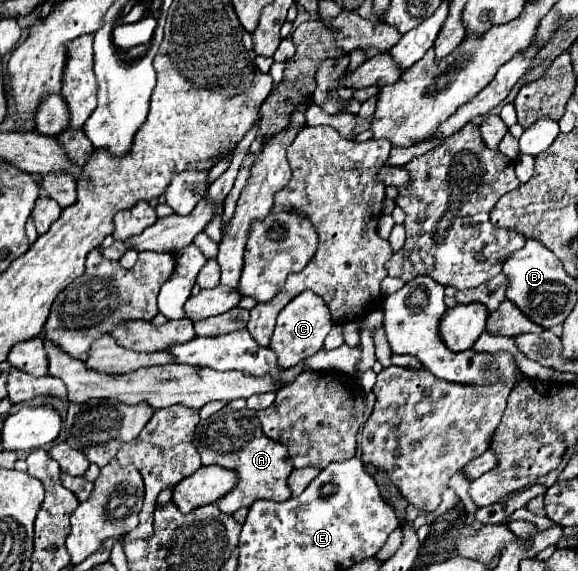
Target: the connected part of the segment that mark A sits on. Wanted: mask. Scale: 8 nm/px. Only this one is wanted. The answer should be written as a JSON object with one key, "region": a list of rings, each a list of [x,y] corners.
{"region":[[[244,399],[230,401],[216,415],[202,419],[200,427],[196,427],[192,443],[200,451],[202,465],[222,465],[238,475],[238,483],[234,485],[234,489],[220,501],[216,501],[222,513],[232,515],[240,507],[250,507],[256,499],[272,499],[272,501],[290,499],[286,479],[288,473],[292,471],[292,463],[288,461],[288,451],[284,445],[268,439],[262,433],[256,413],[246,407]]]}

